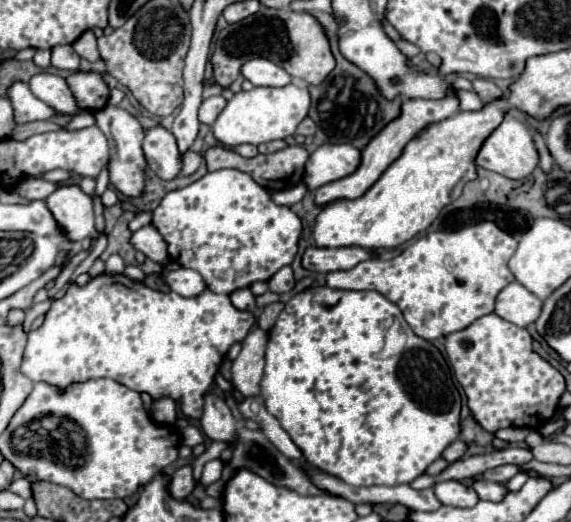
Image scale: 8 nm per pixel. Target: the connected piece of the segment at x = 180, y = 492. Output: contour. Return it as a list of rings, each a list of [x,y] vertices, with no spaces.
[[[183,465],[173,473],[167,491],[169,491],[169,495],[173,495],[173,499],[187,499],[193,493],[195,485],[197,485],[197,481],[193,477],[191,465]]]

